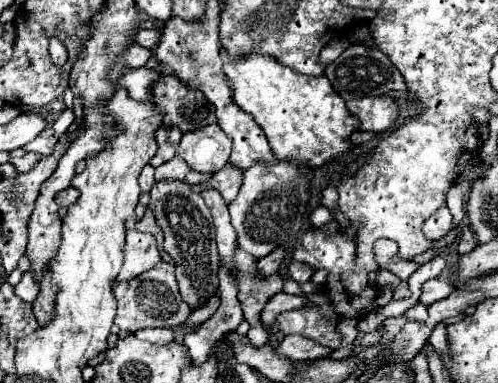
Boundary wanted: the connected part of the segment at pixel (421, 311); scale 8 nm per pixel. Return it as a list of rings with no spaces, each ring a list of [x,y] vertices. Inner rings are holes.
[[[417,303],[415,306],[408,309],[404,315],[415,321],[425,321],[428,318],[427,307],[421,303]]]

